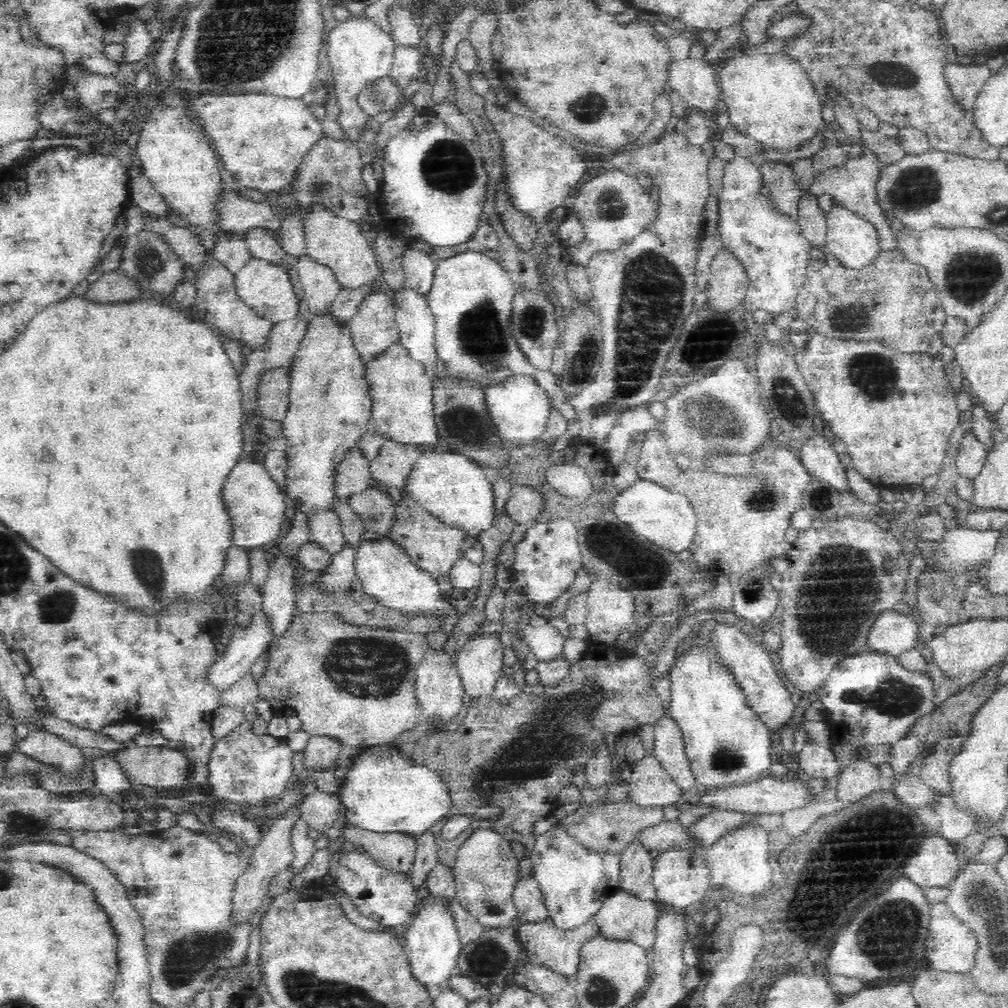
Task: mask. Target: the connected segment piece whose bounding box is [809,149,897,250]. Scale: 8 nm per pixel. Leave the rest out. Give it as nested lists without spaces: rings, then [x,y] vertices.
[[[864,149],[863,154],[858,158],[847,157],[842,166],[817,172],[809,190],[818,196],[830,194],[830,196],[833,196],[834,204],[844,205],[852,211],[860,213],[864,219],[872,221],[879,236],[879,247],[882,250],[892,250],[897,248],[895,235],[886,220],[885,212],[877,201],[876,185],[880,172],[878,159],[869,150]]]

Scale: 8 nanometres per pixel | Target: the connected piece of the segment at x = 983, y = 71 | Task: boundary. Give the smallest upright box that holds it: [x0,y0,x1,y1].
[943,64,991,108]

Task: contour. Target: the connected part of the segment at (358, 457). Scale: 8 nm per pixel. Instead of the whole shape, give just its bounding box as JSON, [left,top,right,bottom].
[333,446,372,499]

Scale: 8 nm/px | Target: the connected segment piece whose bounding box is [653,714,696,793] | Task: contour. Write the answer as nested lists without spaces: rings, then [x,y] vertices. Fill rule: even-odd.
[[[668,714],[662,715],[654,724],[654,750],[658,760],[666,767],[668,774],[678,783],[678,787],[688,793],[695,786],[695,776],[685,753],[683,732],[678,723]]]

